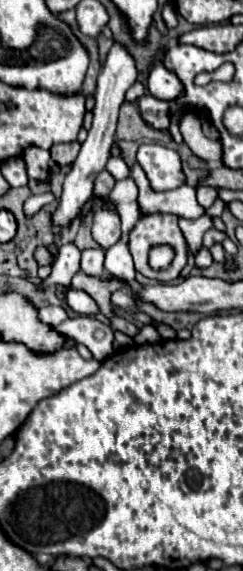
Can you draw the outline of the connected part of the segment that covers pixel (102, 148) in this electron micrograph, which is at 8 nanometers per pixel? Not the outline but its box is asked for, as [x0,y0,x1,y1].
[52,44,136,228]

